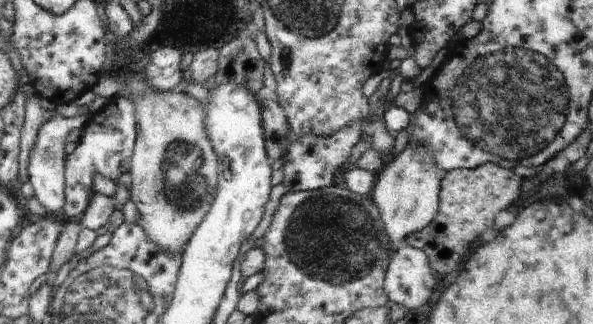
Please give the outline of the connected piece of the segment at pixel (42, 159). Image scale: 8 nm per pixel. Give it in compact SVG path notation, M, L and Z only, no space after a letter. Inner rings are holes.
M77 115L73 118L54 116L42 124L36 135L36 141L30 150L26 166L28 181L32 184L36 199L46 208L47 215L56 217L58 211L63 210L65 196L65 151L66 136L74 128L84 128L90 121L89 115Z

